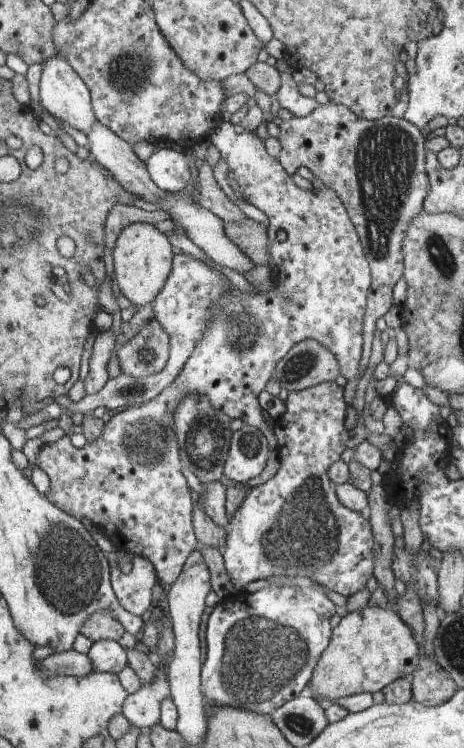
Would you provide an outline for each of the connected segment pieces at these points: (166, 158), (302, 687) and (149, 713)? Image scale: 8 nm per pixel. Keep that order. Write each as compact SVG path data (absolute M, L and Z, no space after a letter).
M161 148L147 160L151 179L168 192L184 191L190 180L190 162L183 152Z
M286 584L285 586L269 587L255 593L247 593L246 591L238 591L234 600L219 600L209 615L206 628L206 654L203 664L203 683L205 693L208 697L209 706L228 705L240 707L261 715L271 715L280 706L298 697L300 694L307 692L307 684L314 676L314 670L318 666L319 658L323 654L323 650L327 648L328 640L332 636L332 626L330 626L330 618L334 616L336 606L334 602L330 602L324 593L324 587L321 584Z
M159 664L159 671L152 683L145 684L140 690L127 697L124 716L132 727L149 729L151 725L160 724L161 706L171 696L164 664Z

